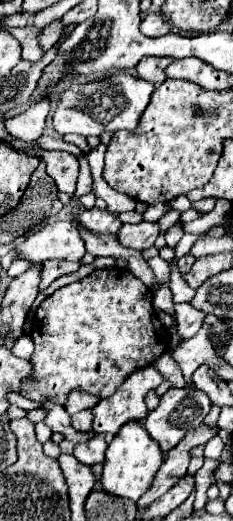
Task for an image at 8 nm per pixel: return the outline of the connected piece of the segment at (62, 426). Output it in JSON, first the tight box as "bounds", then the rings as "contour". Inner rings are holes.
{"bounds":[44,401,92,443],"contour":[[[48,401],[48,403],[44,405],[44,409],[48,411],[44,423],[46,423],[48,427],[52,427],[52,431],[62,433],[68,441],[72,441],[72,443],[84,443],[84,441],[88,441],[88,439],[92,437],[92,433],[80,433],[80,431],[72,429],[70,415],[66,413],[66,409],[64,409],[62,405],[56,405],[56,403]]]}

